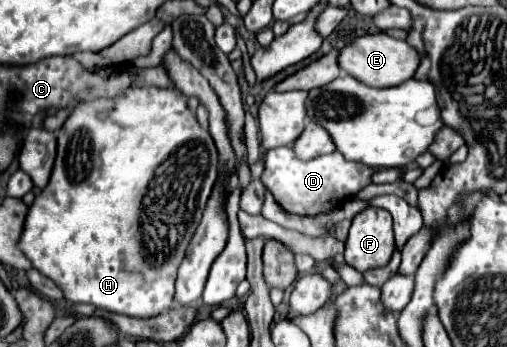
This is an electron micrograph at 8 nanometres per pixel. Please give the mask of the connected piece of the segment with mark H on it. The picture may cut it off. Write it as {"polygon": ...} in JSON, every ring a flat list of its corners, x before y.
{"polygon":[[130,87,124,95,116,99,98,99,90,103,80,103,76,111,66,119,64,127,58,133,58,155,48,185,34,199,24,229,18,241,18,249,30,259,32,267,50,277,64,293,64,299,70,303,90,303,98,309,120,313,128,317,154,317,170,309,174,299,174,281,178,267,184,259,184,253,192,241,192,233,200,223,200,217,206,209,208,197,212,195,214,183,218,179,218,151,208,131,200,129,196,117,186,107,186,97,178,89,158,89,158,87]]}

